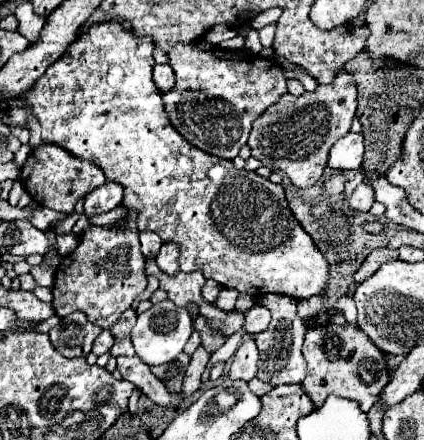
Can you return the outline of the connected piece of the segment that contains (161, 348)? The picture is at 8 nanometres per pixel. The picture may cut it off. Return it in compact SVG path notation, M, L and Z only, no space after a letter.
M163 300L159 304L153 304L147 312L137 316L137 322L131 330L131 342L135 346L137 356L149 364L159 366L167 364L177 358L179 352L183 352L189 336L193 332L193 320L185 308L179 308L177 304L171 304L171 300Z

